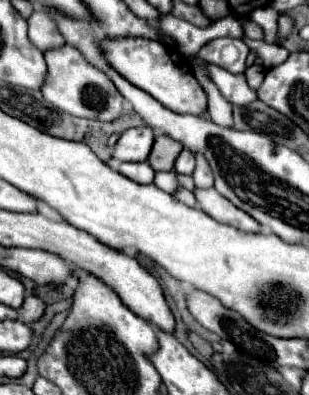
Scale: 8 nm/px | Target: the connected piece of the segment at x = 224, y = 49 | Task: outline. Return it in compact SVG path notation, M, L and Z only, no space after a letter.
M215 38L207 42L199 54L201 60L209 64L217 64L229 72L245 72L245 60L249 56L249 48L245 46L243 40L237 38Z

